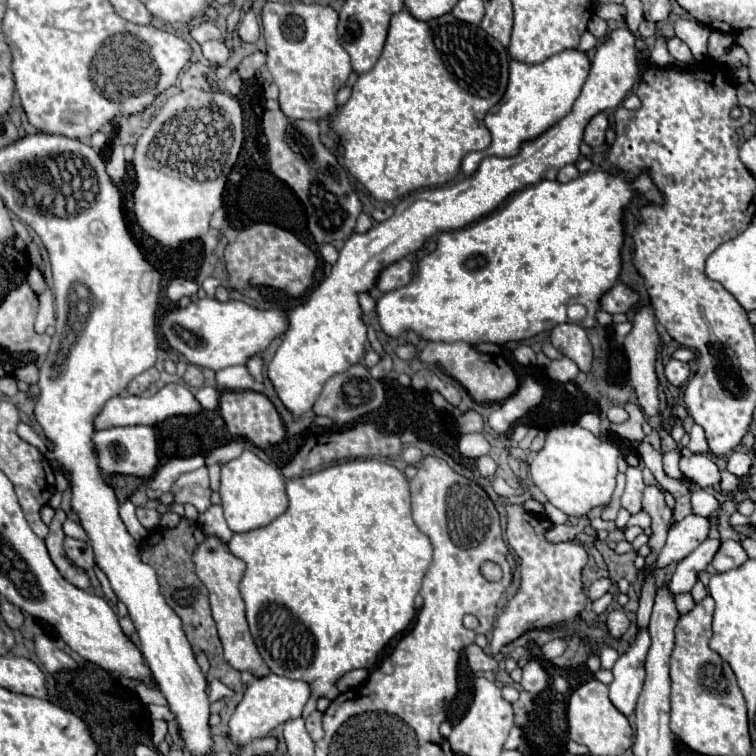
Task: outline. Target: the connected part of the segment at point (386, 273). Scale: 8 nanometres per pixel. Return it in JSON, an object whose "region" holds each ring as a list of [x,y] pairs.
{"region":[[[400,259],[388,267],[384,267],[376,279],[378,291],[392,291],[396,287],[402,287],[412,279],[412,263],[408,259]]]}

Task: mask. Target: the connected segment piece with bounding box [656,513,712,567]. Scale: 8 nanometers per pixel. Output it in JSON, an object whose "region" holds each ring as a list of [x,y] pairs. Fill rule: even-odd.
{"region":[[[694,513],[684,517],[676,527],[668,531],[668,539],[658,555],[656,567],[666,567],[670,563],[678,563],[684,557],[688,557],[708,537],[710,527],[712,523],[708,517]]]}

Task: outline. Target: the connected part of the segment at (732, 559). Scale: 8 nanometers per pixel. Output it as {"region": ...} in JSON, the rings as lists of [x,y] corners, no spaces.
{"region":[[[724,541],[712,565],[716,571],[730,571],[736,567],[742,567],[746,561],[748,561],[748,555],[738,541]]]}

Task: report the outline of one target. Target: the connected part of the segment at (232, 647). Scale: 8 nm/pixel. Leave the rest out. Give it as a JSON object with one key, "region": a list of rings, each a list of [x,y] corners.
{"region":[[[206,537],[206,541],[194,551],[194,565],[196,565],[196,575],[200,581],[206,585],[208,595],[210,595],[210,607],[212,607],[212,617],[218,627],[218,635],[224,647],[224,659],[228,665],[232,665],[238,671],[250,671],[254,677],[266,677],[270,669],[262,661],[254,639],[248,631],[246,623],[246,613],[244,613],[244,601],[240,595],[240,579],[244,575],[244,561],[236,559],[228,547],[218,541],[216,537]]]}

